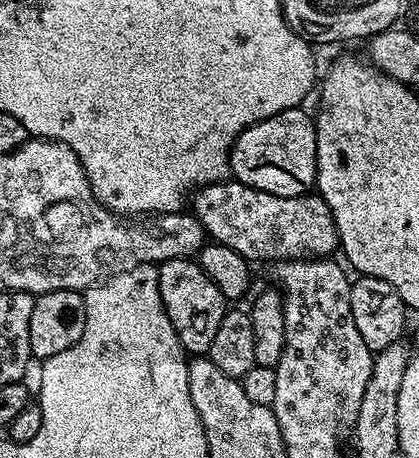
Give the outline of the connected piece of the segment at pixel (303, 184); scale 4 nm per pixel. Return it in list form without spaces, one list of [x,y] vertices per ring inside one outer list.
[[[299,107],[246,127],[231,144],[229,171],[234,182],[277,197],[301,197],[316,186],[315,121]]]

